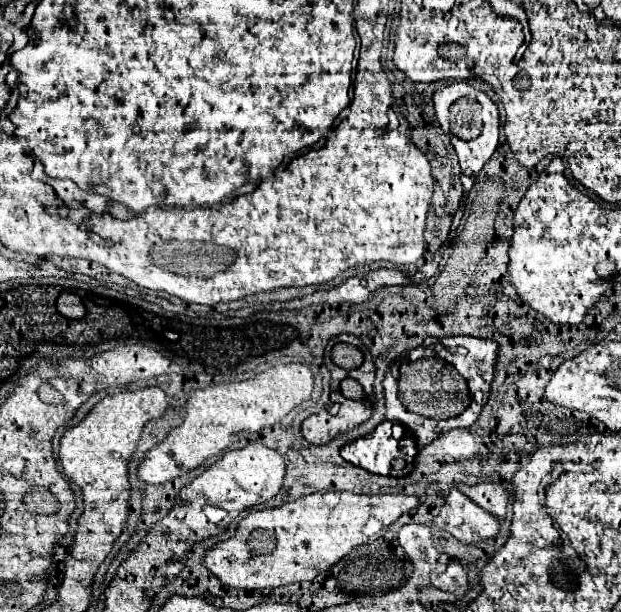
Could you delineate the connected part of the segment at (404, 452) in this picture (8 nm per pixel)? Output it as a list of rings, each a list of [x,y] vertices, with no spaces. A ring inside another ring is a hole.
[[[384,421],[384,423],[382,423],[382,425],[378,425],[378,427],[376,427],[376,429],[374,429],[374,431],[372,431],[372,433],[370,433],[370,435],[366,435],[366,437],[362,437],[362,439],[358,439],[358,441],[354,441],[354,443],[350,443],[350,445],[346,445],[346,447],[342,447],[342,451],[340,451],[340,453],[342,453],[342,457],[344,457],[344,459],[346,459],[346,461],[348,461],[348,463],[352,463],[352,465],[356,465],[356,467],[362,467],[362,469],[366,469],[366,471],[370,471],[370,473],[378,473],[378,475],[394,475],[394,477],[398,477],[398,475],[402,475],[402,477],[404,477],[404,475],[406,475],[406,469],[410,469],[410,467],[412,467],[412,463],[414,463],[414,455],[416,455],[416,453],[418,453],[418,447],[416,447],[416,441],[414,441],[414,439],[412,439],[412,437],[406,437],[406,439],[402,439],[402,441],[396,441],[396,439],[394,439],[394,437],[392,437],[392,429],[390,429],[390,421]],[[396,457],[402,457],[402,459],[404,459],[404,461],[406,461],[406,463],[408,463],[408,465],[406,465],[406,469],[404,469],[404,471],[394,471],[394,469],[392,469],[392,459],[396,459]]]

